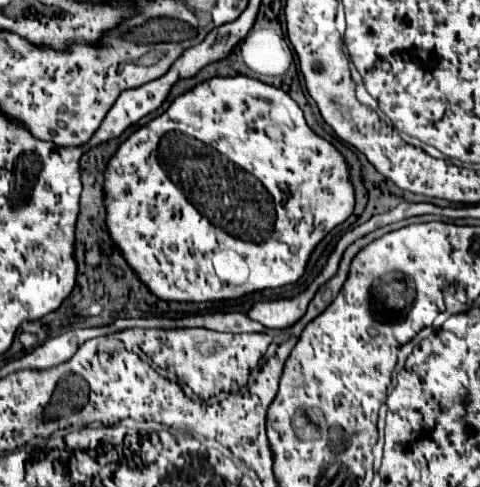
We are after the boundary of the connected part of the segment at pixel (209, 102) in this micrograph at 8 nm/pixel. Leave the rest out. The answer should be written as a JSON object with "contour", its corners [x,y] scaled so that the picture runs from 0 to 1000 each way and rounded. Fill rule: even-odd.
{"contour":[[[513,156],[438,160],[413,172],[408,181],[400,181],[396,189],[371,197],[338,238],[300,255],[246,304],[217,361],[221,361],[217,390],[221,390],[221,427],[225,427],[221,460],[229,472],[229,485],[238,489],[254,522],[263,522],[263,534],[275,542],[275,550],[288,559],[292,575],[313,591],[313,600],[321,600],[338,616],[367,616],[367,620],[488,616],[533,595],[579,591],[579,587],[617,579],[633,559],[646,513],[696,464],[713,460],[738,431],[738,390],[725,370],[725,341],[717,333],[717,320],[688,292],[679,292],[675,283],[667,283],[663,275],[646,267],[646,259],[633,246],[629,226],[596,189],[588,189],[583,181],[558,177],[550,168],[513,160]],[[558,263],[579,267],[583,279],[579,283],[563,279],[554,271]]]}

